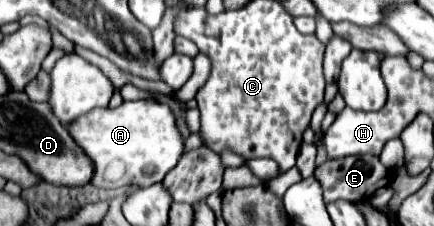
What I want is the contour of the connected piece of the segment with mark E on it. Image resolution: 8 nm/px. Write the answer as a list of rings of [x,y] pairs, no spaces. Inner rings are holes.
[[[363,154],[363,156],[349,156],[343,160],[333,160],[333,162],[325,162],[321,166],[317,166],[315,170],[315,178],[319,180],[321,188],[323,188],[323,200],[325,204],[335,202],[339,198],[349,200],[349,202],[359,202],[369,198],[371,194],[375,194],[377,188],[383,188],[391,182],[393,174],[391,170],[387,170],[377,156],[373,154]]]

